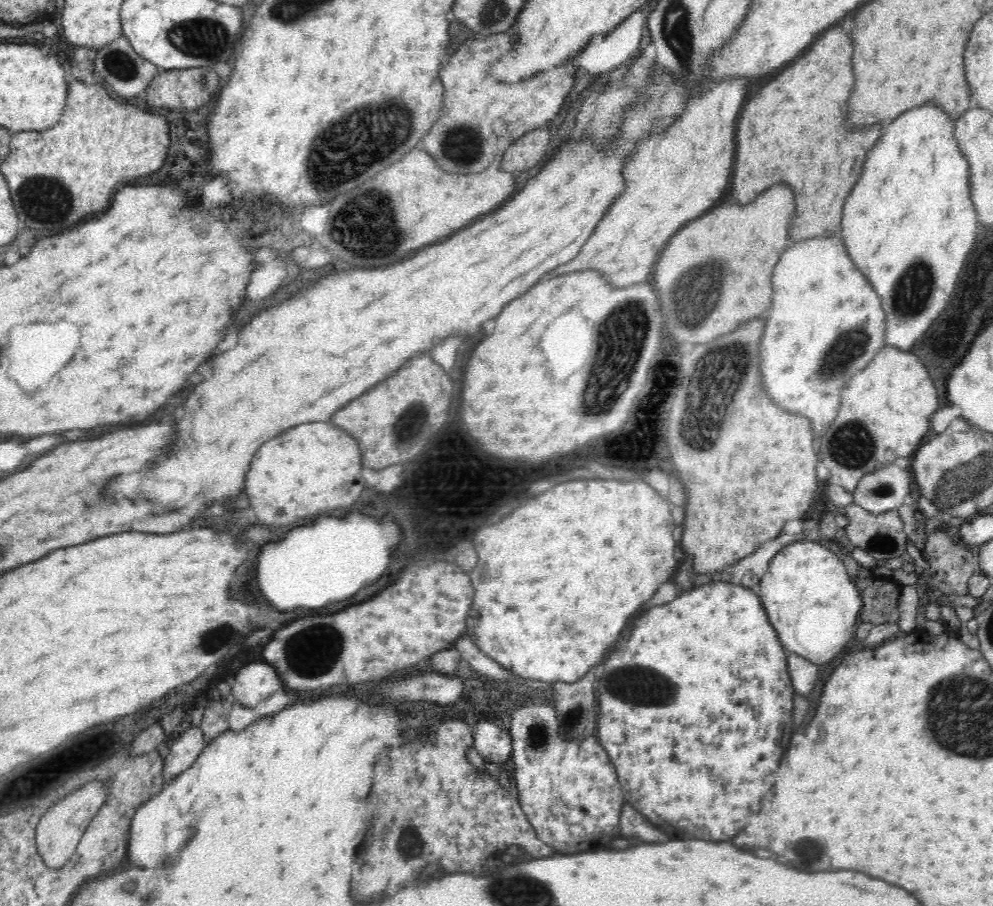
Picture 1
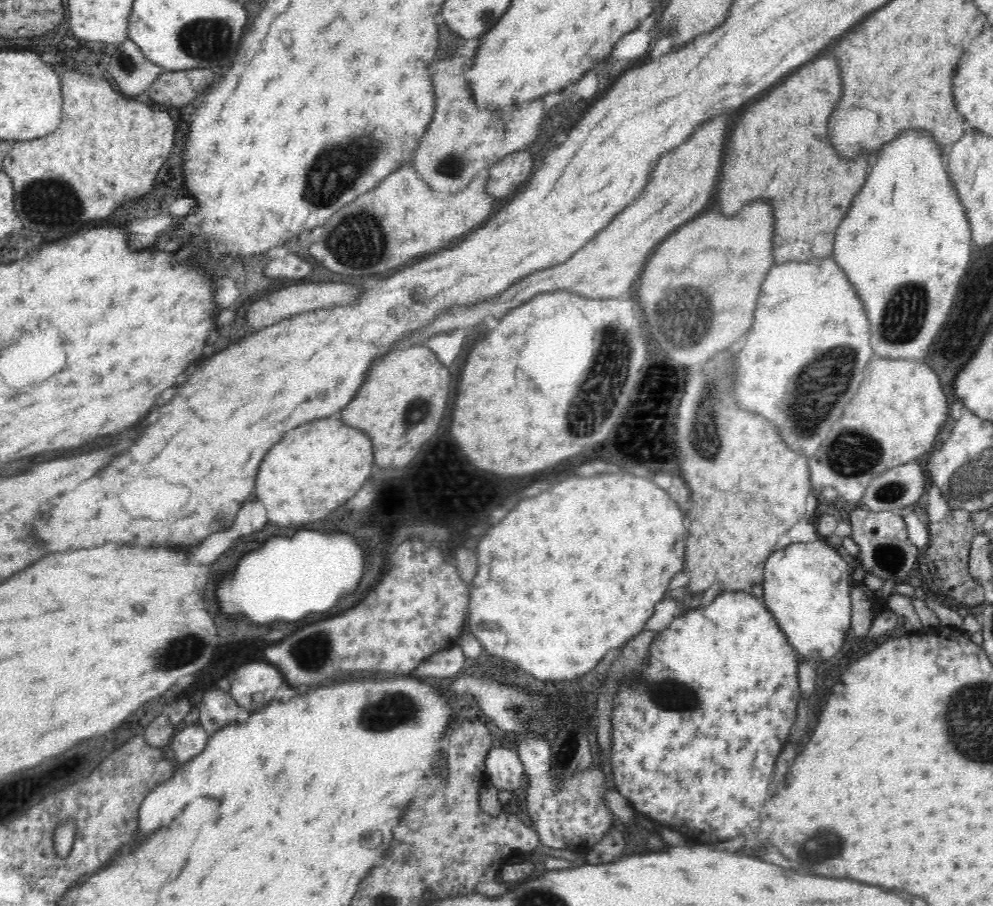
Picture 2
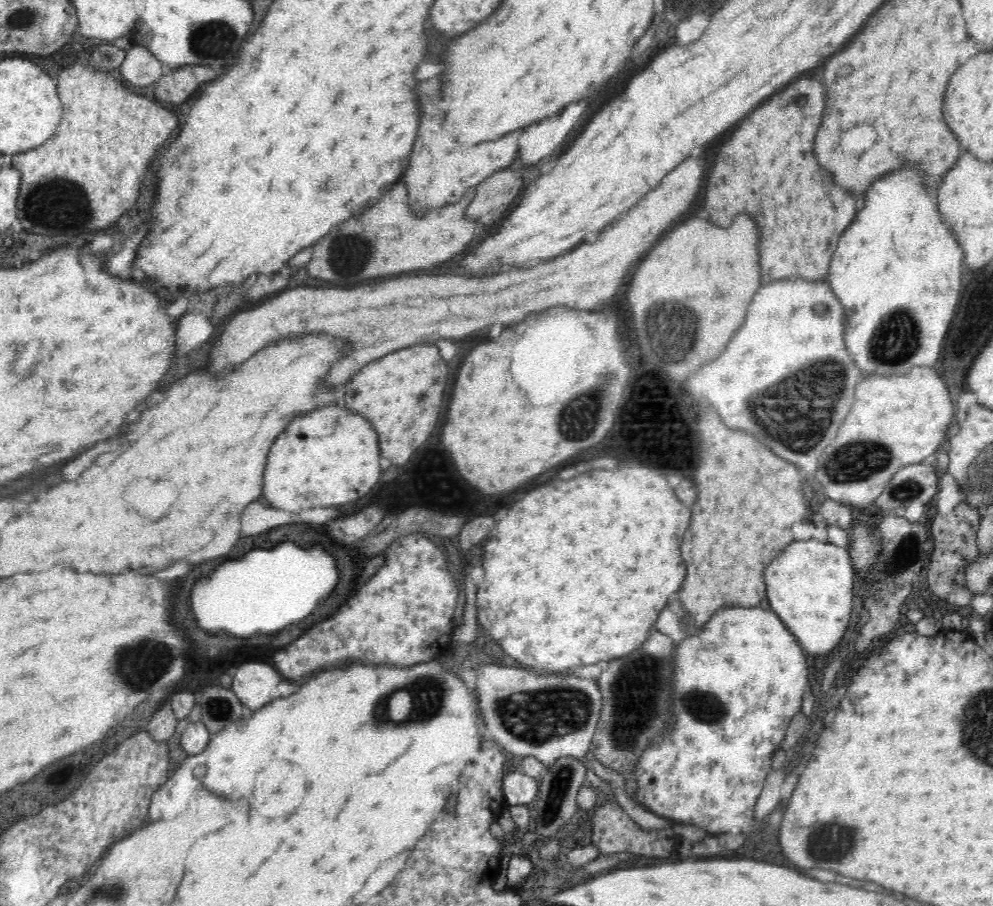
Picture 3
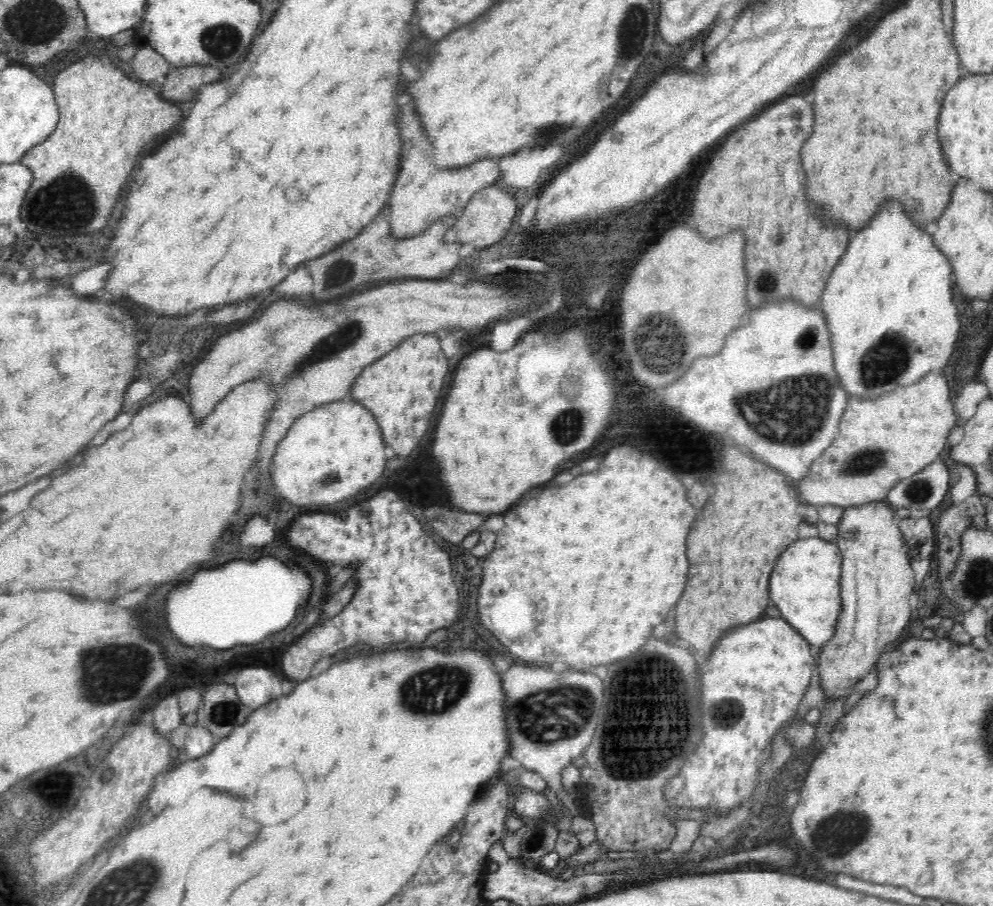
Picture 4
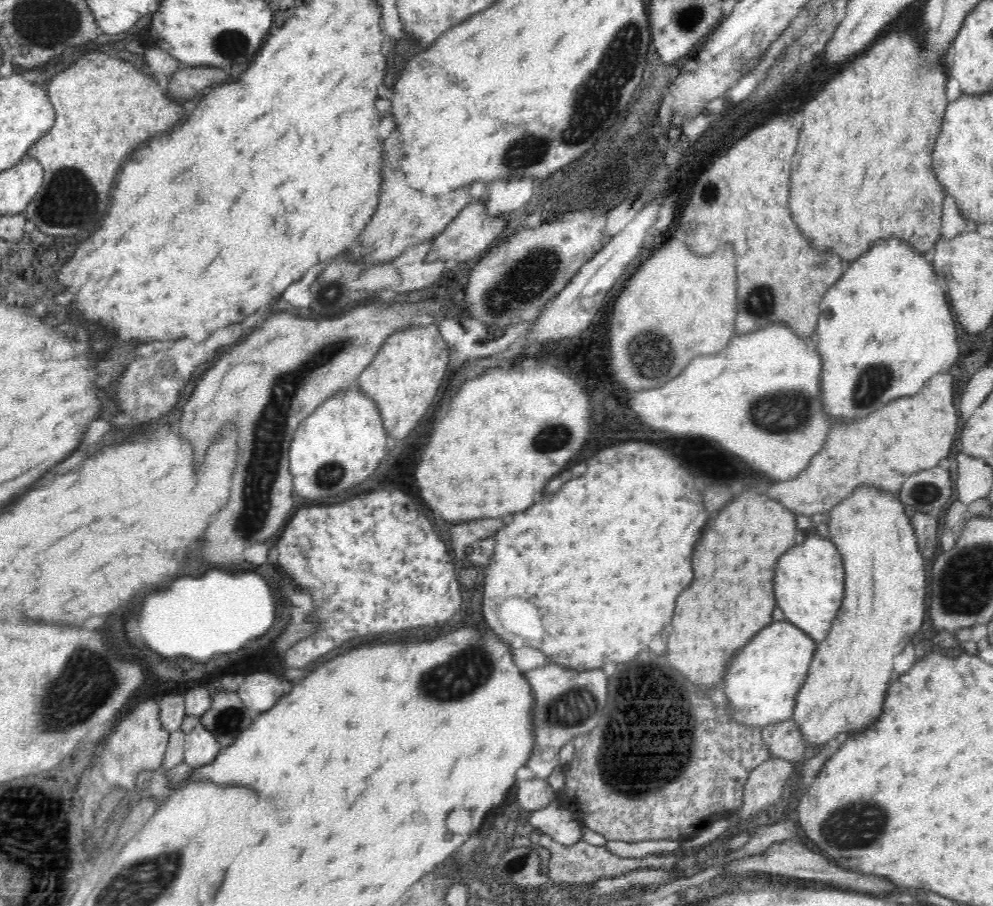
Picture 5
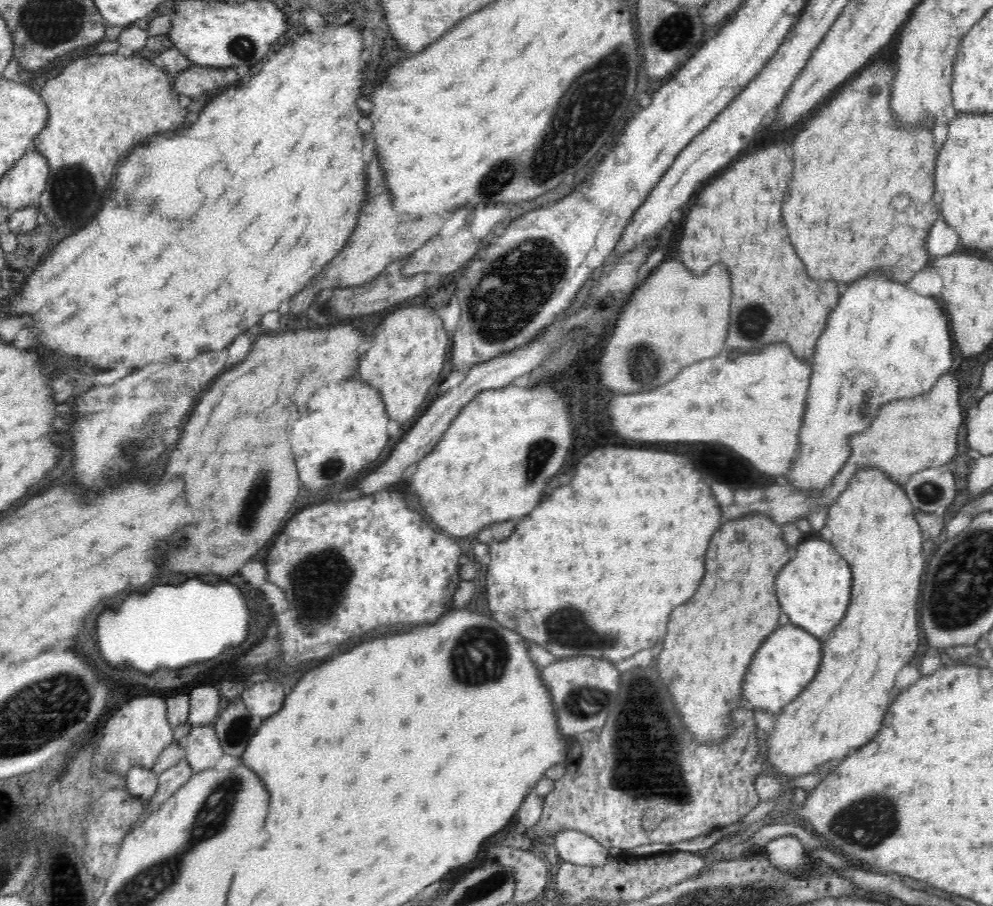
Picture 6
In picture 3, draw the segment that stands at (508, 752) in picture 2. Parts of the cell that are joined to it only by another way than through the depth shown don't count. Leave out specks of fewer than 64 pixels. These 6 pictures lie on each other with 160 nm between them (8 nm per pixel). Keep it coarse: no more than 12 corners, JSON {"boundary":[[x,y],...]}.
{"boundary":[[512,770],[504,774],[504,799],[528,805],[540,781]]}

